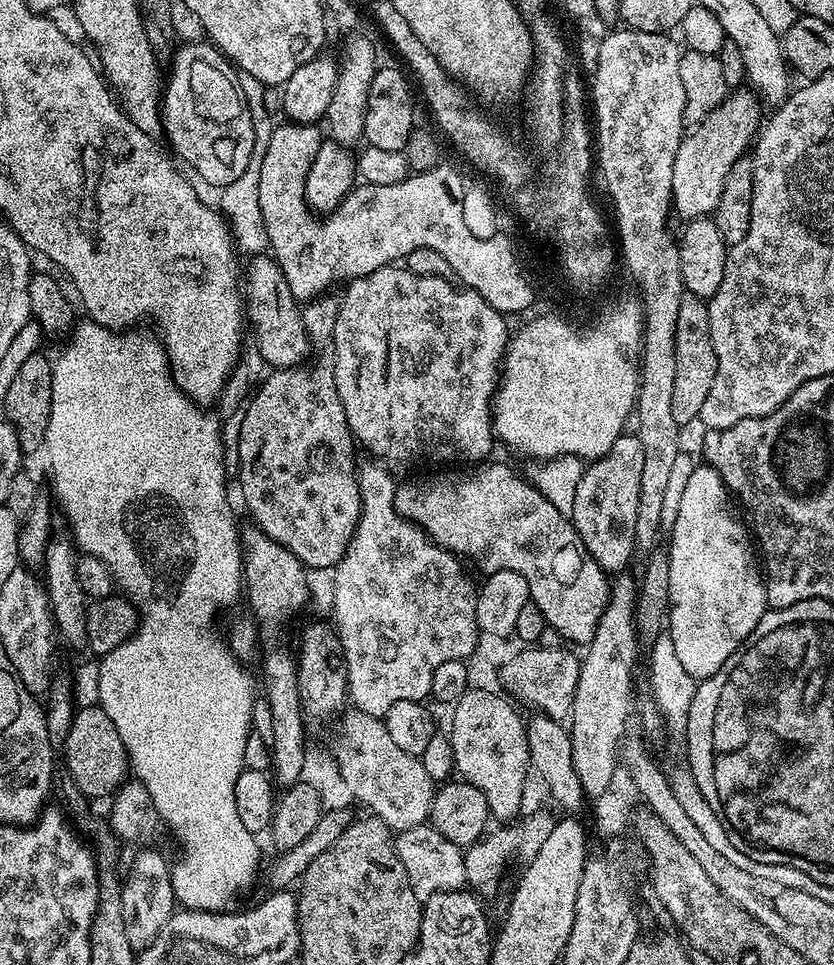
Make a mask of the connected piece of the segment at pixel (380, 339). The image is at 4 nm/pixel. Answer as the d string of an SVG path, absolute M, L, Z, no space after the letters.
M404 266L379 268L365 276L356 277L347 285L348 293L343 293L340 302L332 345L335 348L335 388L347 416L348 427L359 445L364 444L376 455L373 457L393 469L422 462L430 462L432 466L470 466L487 461L492 444L494 445L492 397L496 394L504 353L508 351L510 339L508 324L504 321L507 320L505 313L494 310L494 306L490 306L486 298L470 288L457 286L451 279L448 281L440 276L419 276L408 268L400 267Z

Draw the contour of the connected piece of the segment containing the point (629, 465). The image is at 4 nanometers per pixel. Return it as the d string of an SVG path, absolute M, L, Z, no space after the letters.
M634 434L618 437L606 455L585 467L578 482L570 519L594 562L609 574L623 573L632 560L632 547L637 547L636 523L641 490L642 442Z

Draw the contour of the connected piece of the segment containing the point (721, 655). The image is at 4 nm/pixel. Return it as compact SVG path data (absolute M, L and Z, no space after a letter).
M698 466L694 474L690 474L690 482L682 494L678 518L674 518L670 525L672 544L667 545L670 558L670 607L666 617L666 632L672 637L674 654L678 654L686 674L693 676L697 682L712 676L734 653L744 647L745 640L754 626L758 626L768 608L766 580L754 551L753 537L745 521L736 517L737 509L734 504L732 509L731 503L733 501L728 487L722 482L718 470Z

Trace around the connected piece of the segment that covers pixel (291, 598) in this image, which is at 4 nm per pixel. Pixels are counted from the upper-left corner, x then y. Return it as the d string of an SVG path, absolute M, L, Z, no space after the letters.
M257 528L251 529L248 546L244 550L244 580L246 596L253 619L264 629L274 630L281 626L306 602L307 571L293 552L275 543Z

